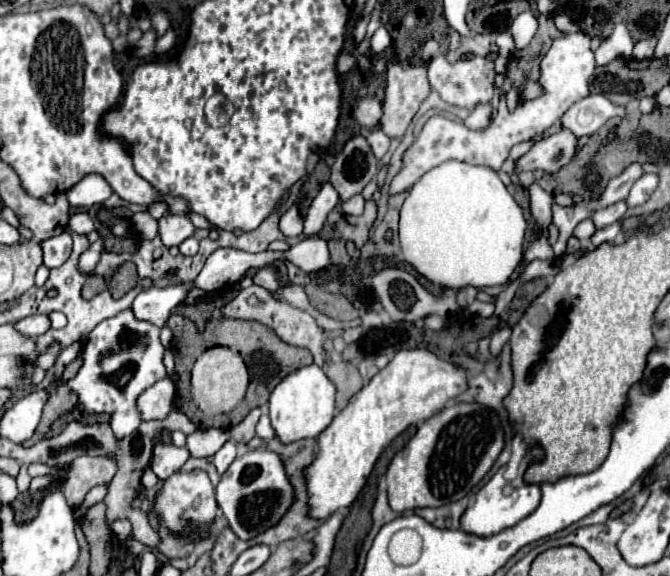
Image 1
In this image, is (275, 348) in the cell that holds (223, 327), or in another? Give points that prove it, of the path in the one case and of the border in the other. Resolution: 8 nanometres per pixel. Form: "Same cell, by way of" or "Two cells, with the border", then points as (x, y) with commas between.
Same cell, by way of (271, 347)

